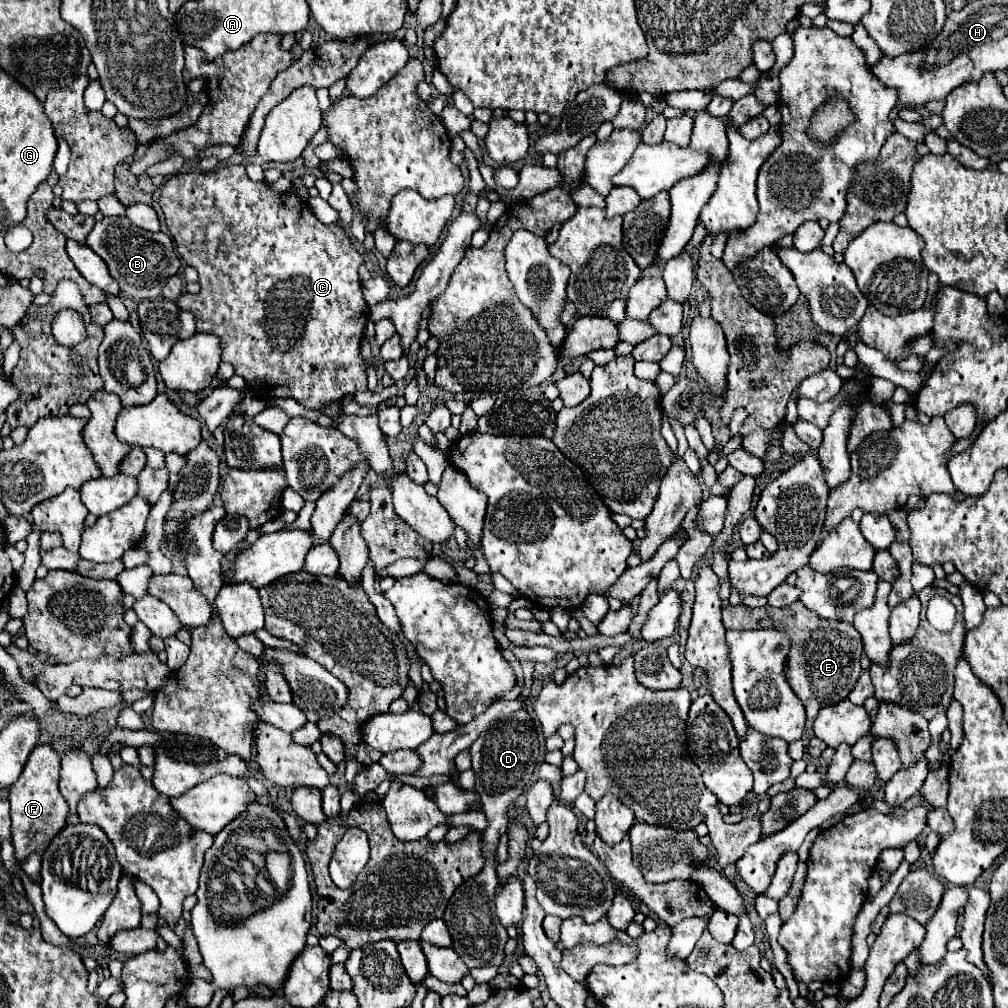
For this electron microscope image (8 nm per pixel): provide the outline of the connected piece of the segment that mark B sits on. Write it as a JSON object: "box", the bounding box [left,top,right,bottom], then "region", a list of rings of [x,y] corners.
{"box":[86,217,180,299],"region":[[[104,217],[98,221],[86,237],[86,245],[104,259],[110,275],[118,281],[120,291],[136,299],[158,299],[166,279],[176,275],[180,269],[180,257],[174,253],[170,235],[162,231],[144,231],[132,225],[126,217]]]}

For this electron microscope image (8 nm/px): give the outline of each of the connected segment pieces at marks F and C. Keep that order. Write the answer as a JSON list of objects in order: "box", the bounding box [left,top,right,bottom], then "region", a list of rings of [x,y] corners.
[{"box":[10,743,68,865],"region":[[[44,743],[36,745],[34,751],[28,757],[28,763],[18,777],[16,783],[10,785],[10,815],[12,815],[12,845],[14,845],[14,857],[18,865],[22,859],[26,859],[30,853],[38,851],[42,853],[46,845],[52,841],[54,833],[58,833],[66,825],[68,817],[68,805],[66,799],[58,791],[58,773],[60,773],[60,755],[58,751]]]},{"box":[160,165,370,409],"region":[[[226,165],[214,171],[194,171],[194,173],[178,173],[164,181],[160,191],[160,207],[166,217],[166,225],[178,245],[180,257],[192,265],[200,275],[202,291],[198,295],[182,293],[178,297],[178,307],[190,311],[196,317],[196,333],[212,333],[220,339],[222,361],[234,365],[236,375],[244,377],[252,389],[252,393],[264,401],[274,397],[292,397],[308,409],[318,409],[324,403],[334,403],[344,395],[354,395],[358,391],[366,391],[366,369],[360,357],[360,341],[364,337],[364,327],[370,317],[370,309],[362,297],[362,283],[358,277],[358,267],[364,263],[364,255],[354,245],[354,241],[344,233],[344,229],[334,225],[324,225],[318,217],[308,209],[308,203],[302,201],[296,193],[276,193],[264,181],[250,181],[244,165]]]}]

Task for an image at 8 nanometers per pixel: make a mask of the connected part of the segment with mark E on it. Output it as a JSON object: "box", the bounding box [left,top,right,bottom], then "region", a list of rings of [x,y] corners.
{"box":[722,601,862,721],"region":[[[800,601],[784,609],[772,609],[770,605],[762,609],[750,609],[746,605],[728,605],[722,609],[722,623],[726,629],[778,629],[790,635],[792,647],[786,663],[786,677],[794,693],[802,699],[806,707],[806,719],[814,721],[818,711],[828,705],[844,701],[854,689],[860,675],[860,655],[862,639],[854,625],[844,621],[820,619],[816,613],[808,611]]]}

